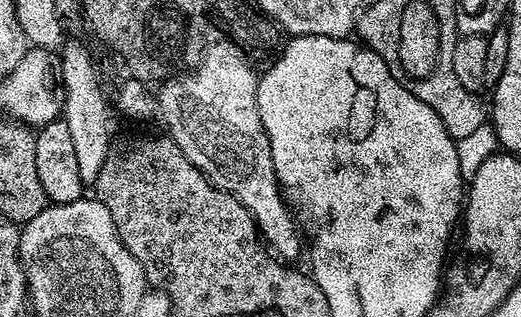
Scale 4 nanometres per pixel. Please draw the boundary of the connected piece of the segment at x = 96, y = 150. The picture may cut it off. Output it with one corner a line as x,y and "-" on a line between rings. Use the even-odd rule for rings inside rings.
70,40
61,48
61,118
69,126
83,183
91,186
97,174
101,174
101,166
105,166
105,158
113,143
113,136
110,136
113,112
111,108
107,109
107,96
103,93
99,72
91,61
90,50
81,41

